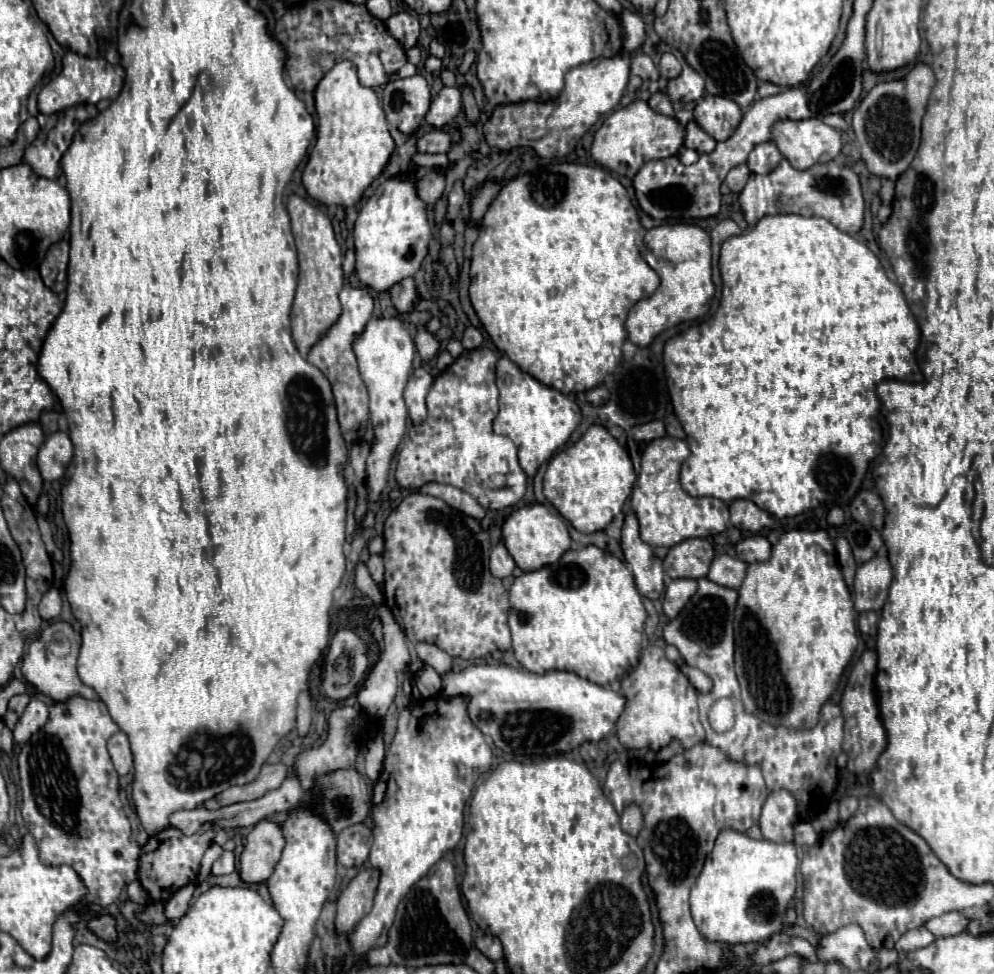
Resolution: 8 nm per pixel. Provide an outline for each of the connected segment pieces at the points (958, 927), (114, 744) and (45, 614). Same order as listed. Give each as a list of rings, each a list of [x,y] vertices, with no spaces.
[[[946,913],[940,917],[932,917],[924,923],[924,927],[934,935],[934,937],[950,937],[950,935],[958,935],[962,931],[966,931],[970,919],[962,913]]]
[[[116,731],[108,739],[108,751],[110,751],[112,763],[114,763],[114,769],[118,771],[118,775],[126,775],[132,769],[132,753],[130,753],[128,737],[124,731]]]
[[[58,589],[48,591],[48,595],[44,595],[44,599],[38,605],[40,617],[44,621],[50,621],[50,619],[58,617],[60,615],[60,609],[62,609],[62,599],[60,599],[60,591]]]

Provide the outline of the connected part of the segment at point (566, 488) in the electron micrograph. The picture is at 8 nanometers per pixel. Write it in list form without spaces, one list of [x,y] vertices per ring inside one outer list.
[[[592,425],[578,443],[554,455],[544,475],[544,495],[578,531],[602,531],[618,515],[632,491],[636,473],[624,447],[602,427]]]

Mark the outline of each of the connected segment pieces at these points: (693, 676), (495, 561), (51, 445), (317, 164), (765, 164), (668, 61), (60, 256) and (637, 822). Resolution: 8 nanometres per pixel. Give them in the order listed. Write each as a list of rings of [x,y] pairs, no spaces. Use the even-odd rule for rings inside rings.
[[[682,665],[680,669],[684,671],[684,675],[688,675],[690,683],[696,687],[698,693],[710,693],[710,689],[712,689],[712,679],[710,679],[704,671],[700,671],[700,669],[696,669],[696,667],[690,667],[690,665]]]
[[[500,541],[500,543],[492,549],[492,553],[490,553],[490,573],[502,579],[502,577],[512,575],[514,567],[516,567],[514,559],[508,555],[508,551],[506,551],[504,543]]]
[[[56,431],[46,441],[44,447],[38,451],[38,469],[44,481],[56,481],[64,475],[68,463],[72,461],[74,449],[72,441],[66,433]]]
[[[340,61],[314,91],[318,113],[318,137],[302,173],[308,195],[322,205],[354,207],[372,181],[386,169],[394,153],[394,139],[388,131],[378,95],[358,83],[356,65]]]
[[[768,141],[768,143],[758,145],[758,147],[748,155],[746,165],[748,165],[748,169],[750,169],[752,173],[766,175],[768,171],[772,171],[772,167],[776,167],[776,163],[780,163],[780,159],[782,159],[782,155],[780,155],[778,147],[776,147],[772,141]]]
[[[664,53],[662,59],[660,59],[660,75],[664,79],[674,79],[682,73],[682,65],[680,61],[672,55],[672,53]]]
[[[58,241],[48,249],[46,259],[40,265],[42,281],[54,293],[62,293],[66,289],[66,267],[68,267],[68,243]]]
[[[628,805],[624,809],[624,813],[622,813],[622,831],[628,833],[628,835],[632,835],[632,837],[636,837],[638,831],[640,831],[640,827],[642,827],[642,821],[644,821],[644,817],[642,817],[640,807]]]

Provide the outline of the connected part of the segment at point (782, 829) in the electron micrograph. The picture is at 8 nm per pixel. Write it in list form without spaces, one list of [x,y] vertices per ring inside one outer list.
[[[786,789],[772,791],[762,807],[760,829],[764,839],[774,843],[792,843],[794,841],[794,821],[798,817],[798,803],[794,795]]]

